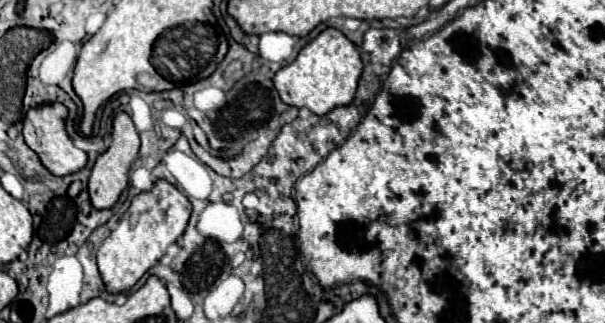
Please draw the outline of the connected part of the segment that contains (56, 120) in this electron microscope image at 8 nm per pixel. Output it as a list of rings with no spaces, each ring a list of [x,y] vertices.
[[[55,102],[55,104],[43,104],[37,108],[31,108],[23,118],[25,144],[39,156],[41,164],[53,176],[67,176],[67,174],[79,172],[87,164],[87,154],[83,150],[75,148],[71,138],[65,132],[65,116],[67,116],[67,108],[59,102]]]

